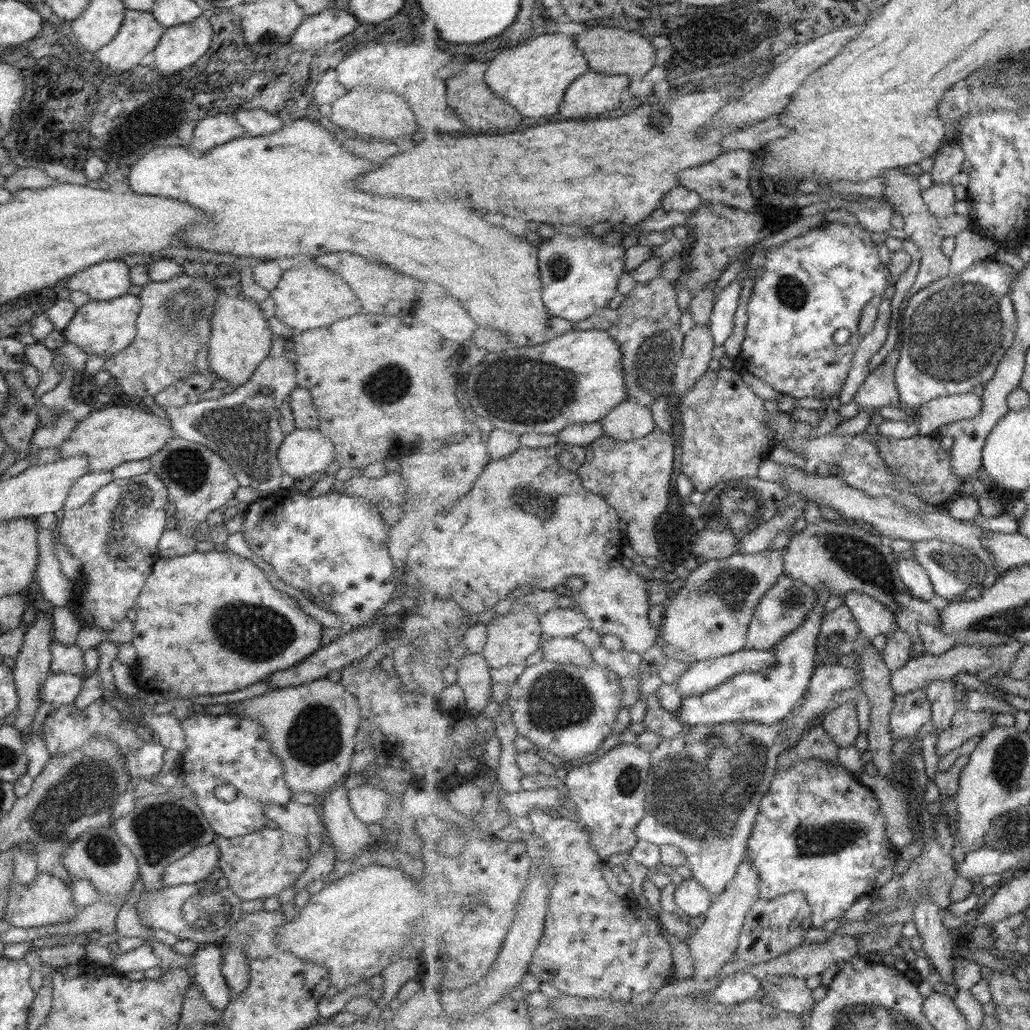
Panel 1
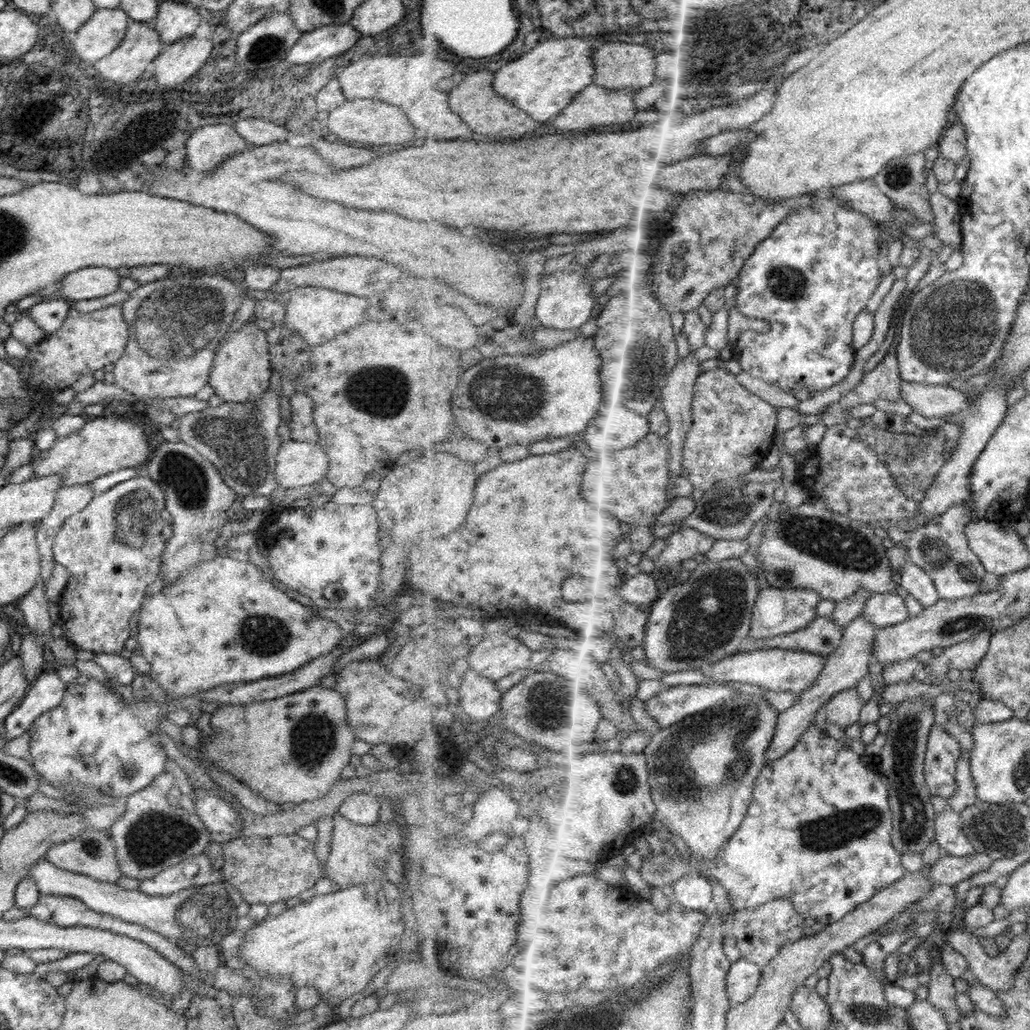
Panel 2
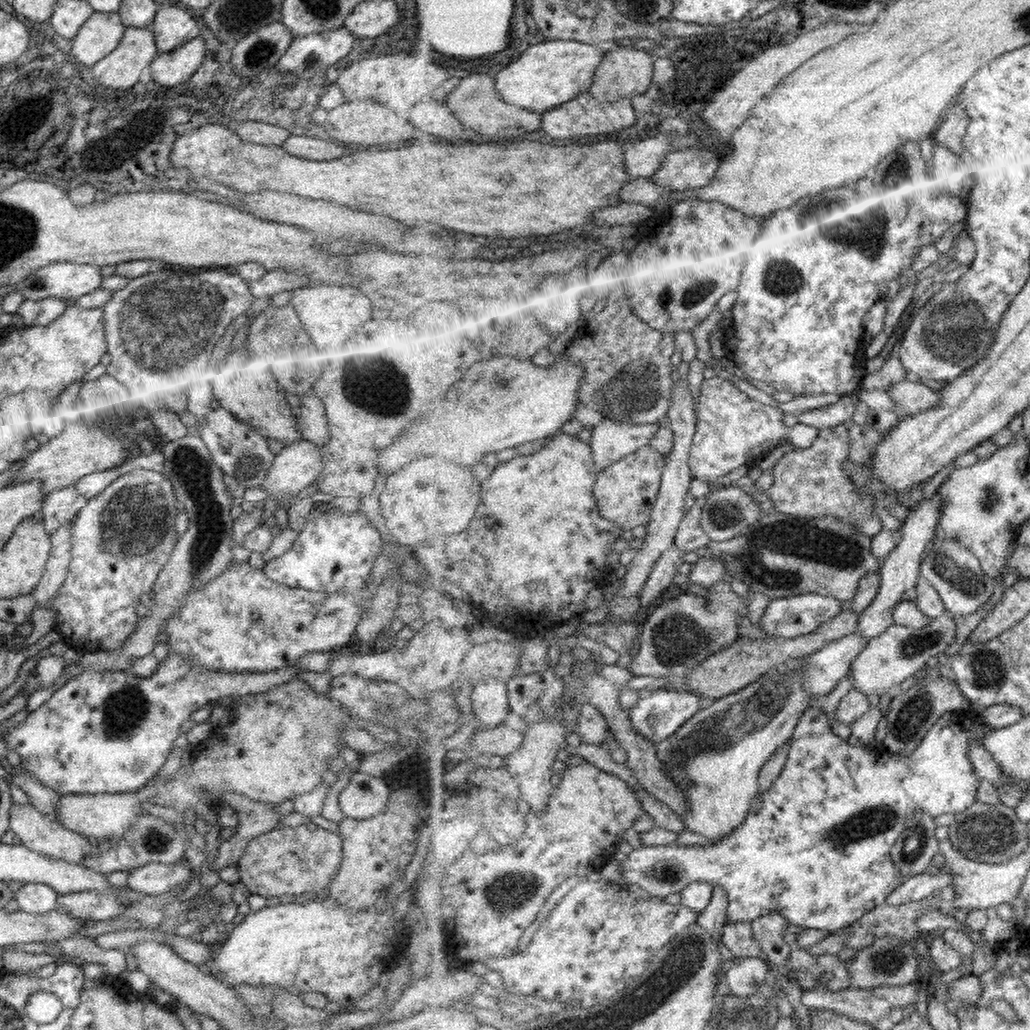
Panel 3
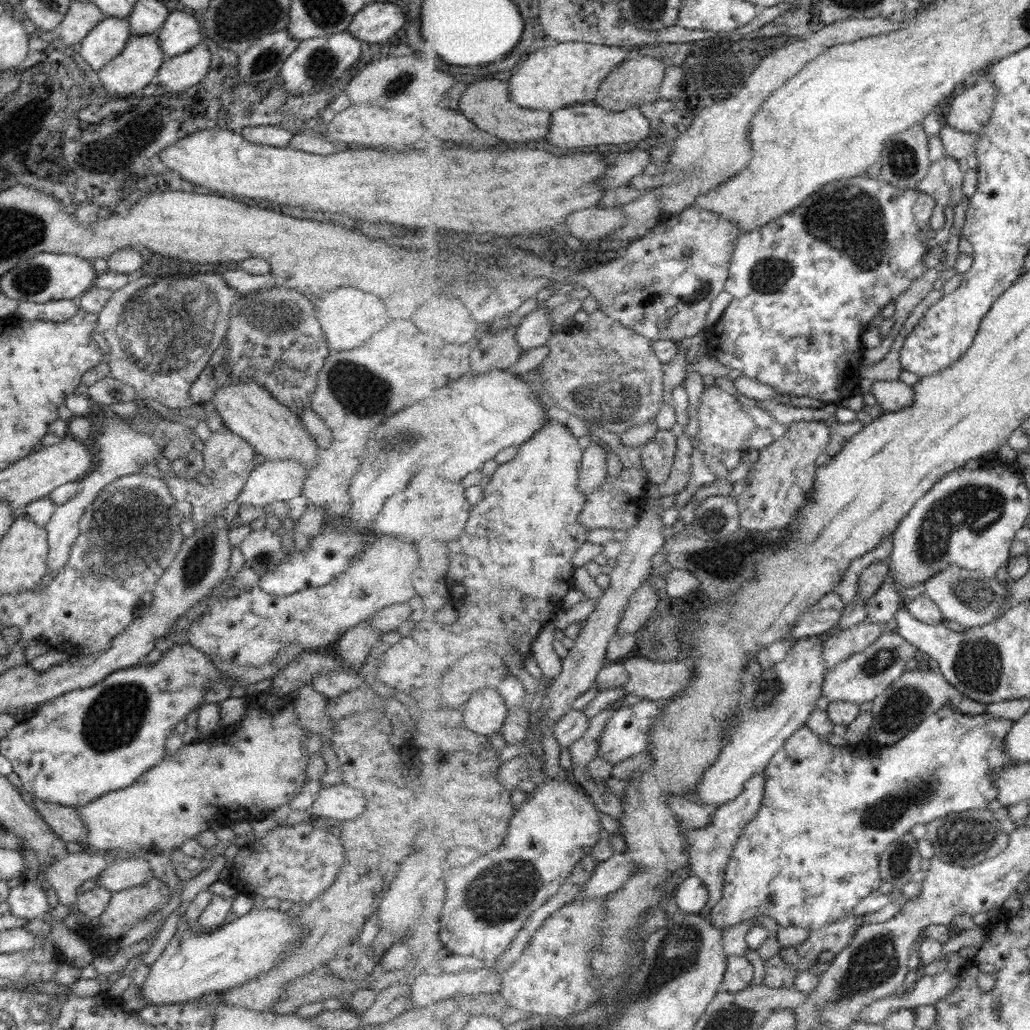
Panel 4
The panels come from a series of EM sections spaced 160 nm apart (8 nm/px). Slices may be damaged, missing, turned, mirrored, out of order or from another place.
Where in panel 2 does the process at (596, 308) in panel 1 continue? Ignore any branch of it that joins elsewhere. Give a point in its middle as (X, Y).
(566, 302)

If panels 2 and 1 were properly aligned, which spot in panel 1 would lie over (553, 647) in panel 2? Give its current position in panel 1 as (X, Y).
(554, 642)

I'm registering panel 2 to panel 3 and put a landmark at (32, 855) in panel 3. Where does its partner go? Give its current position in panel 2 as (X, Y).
(25, 861)

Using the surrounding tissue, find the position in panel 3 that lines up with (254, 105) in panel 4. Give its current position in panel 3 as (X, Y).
(248, 106)

